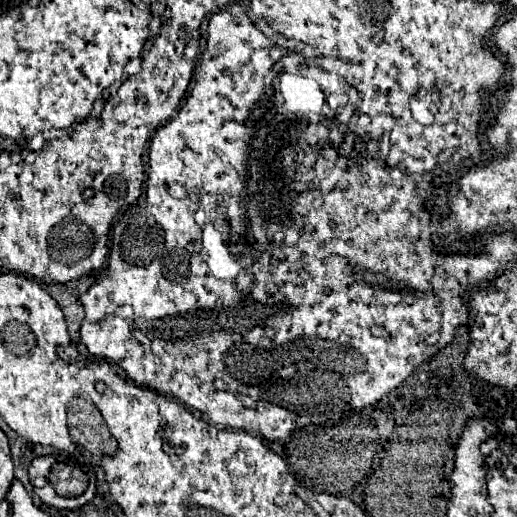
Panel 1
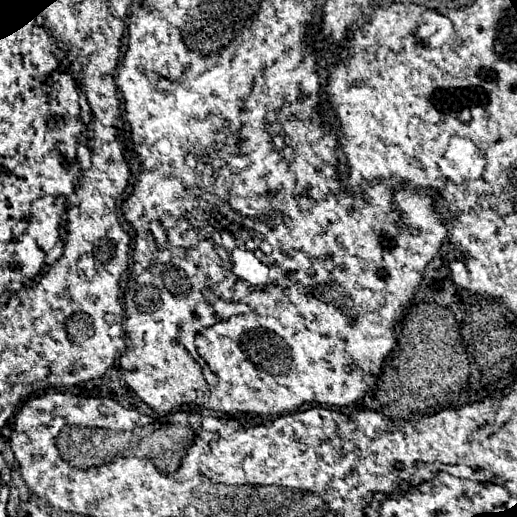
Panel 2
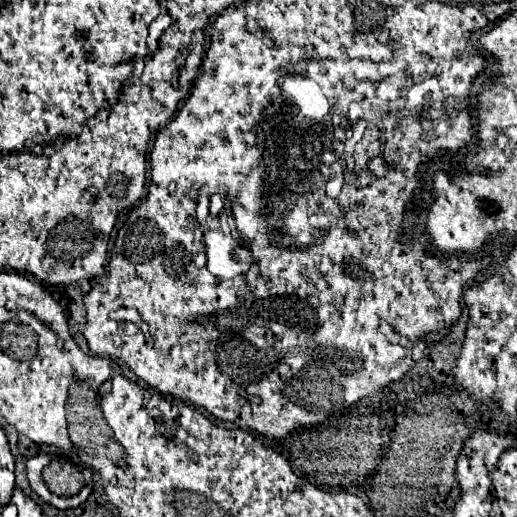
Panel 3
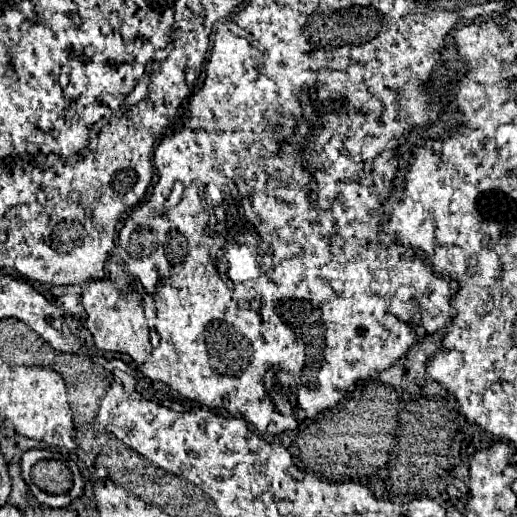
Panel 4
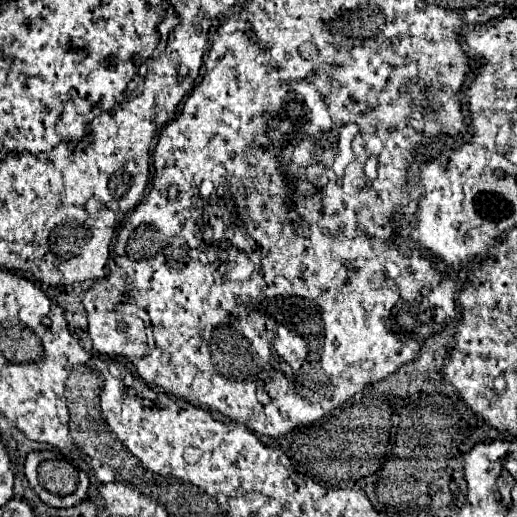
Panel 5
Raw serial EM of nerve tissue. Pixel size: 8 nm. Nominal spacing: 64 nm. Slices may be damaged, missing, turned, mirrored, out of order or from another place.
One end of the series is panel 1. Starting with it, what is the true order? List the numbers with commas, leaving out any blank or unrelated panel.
1, 3, 5, 4, 2

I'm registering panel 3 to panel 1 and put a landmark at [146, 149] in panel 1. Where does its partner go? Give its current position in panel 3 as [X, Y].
[146, 149]

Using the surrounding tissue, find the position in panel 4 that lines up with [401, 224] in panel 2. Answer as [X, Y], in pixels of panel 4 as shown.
[401, 295]

